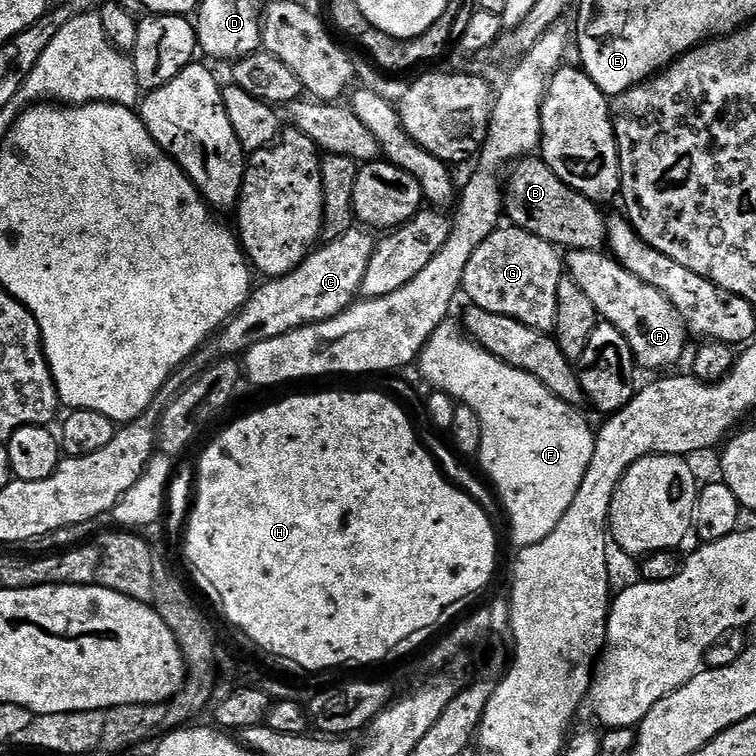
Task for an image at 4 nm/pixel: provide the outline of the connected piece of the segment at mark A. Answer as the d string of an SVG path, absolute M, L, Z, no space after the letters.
M598 248L571 249L566 256L566 272L574 278L574 282L578 282L578 287L586 293L590 302L594 302L597 317L612 323L625 335L641 369L668 368L683 358L690 333L684 319L662 290L654 290L654 286L642 282L642 278L621 266L615 256Z

